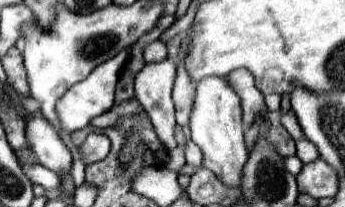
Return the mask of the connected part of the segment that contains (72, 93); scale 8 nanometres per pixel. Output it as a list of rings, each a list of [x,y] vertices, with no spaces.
[[[123,50],[119,52],[115,58],[111,58],[109,62],[103,62],[101,66],[97,66],[97,70],[93,70],[93,74],[89,74],[89,78],[73,84],[65,95],[60,98],[56,104],[56,112],[61,126],[72,133],[83,129],[95,116],[105,114],[111,106],[113,106],[113,94],[115,94],[115,84],[119,80],[119,72],[125,66],[125,62],[129,60],[129,52]]]

